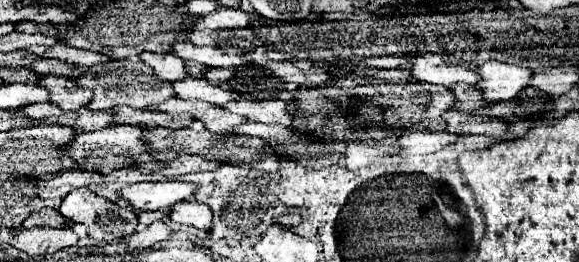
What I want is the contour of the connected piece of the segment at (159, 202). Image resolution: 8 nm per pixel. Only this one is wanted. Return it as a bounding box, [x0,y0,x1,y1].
[119,181,197,211]

